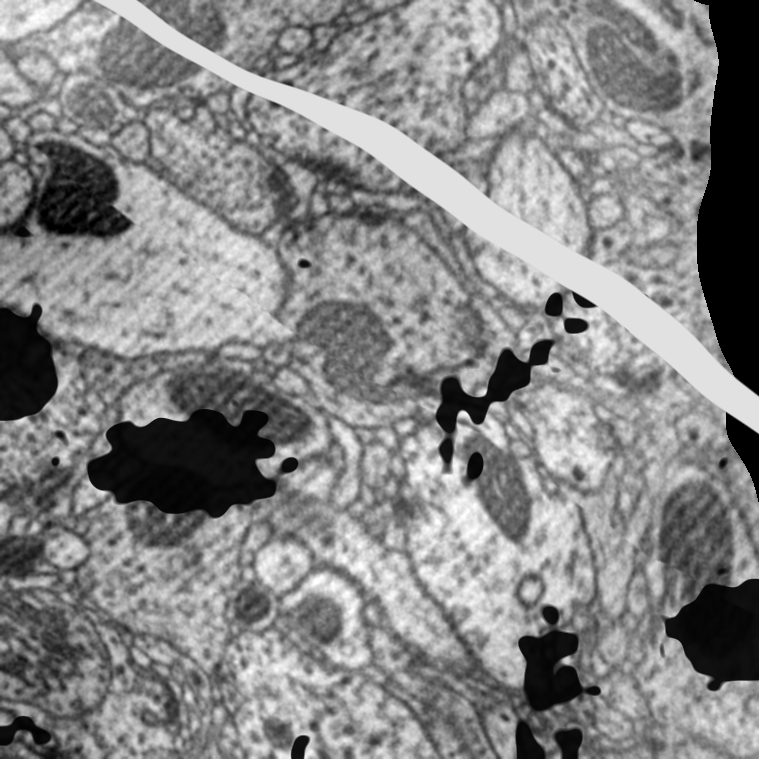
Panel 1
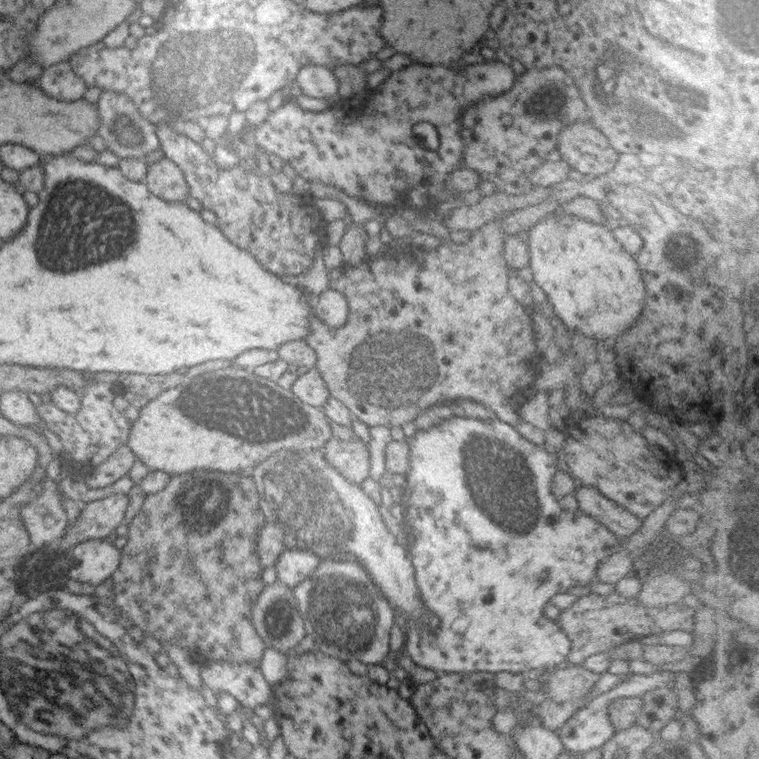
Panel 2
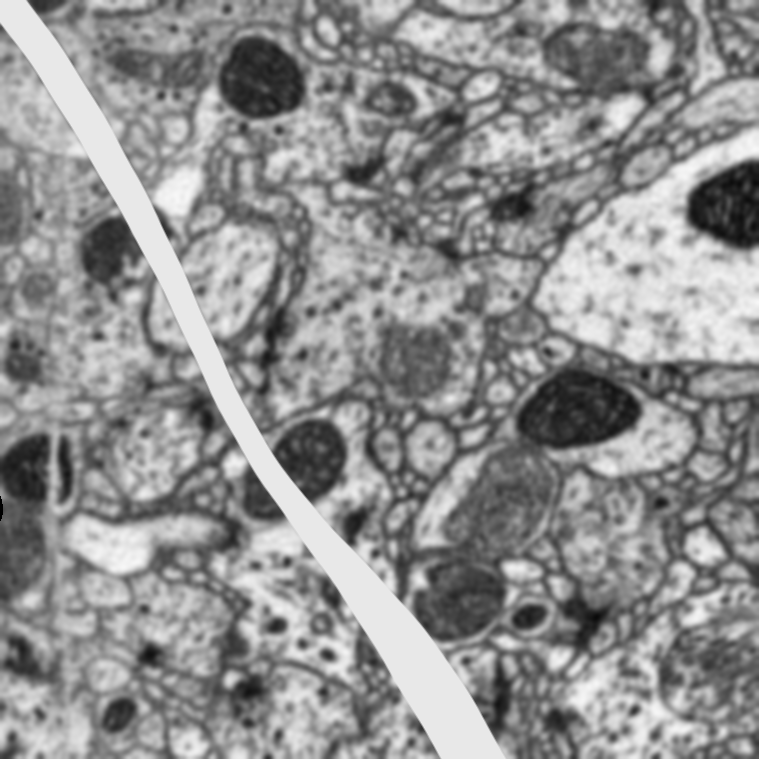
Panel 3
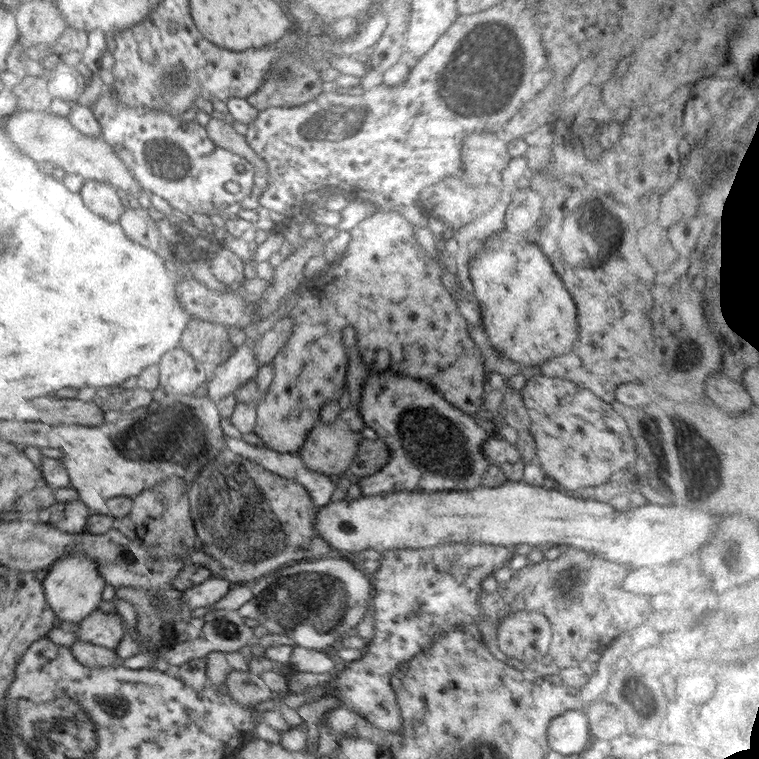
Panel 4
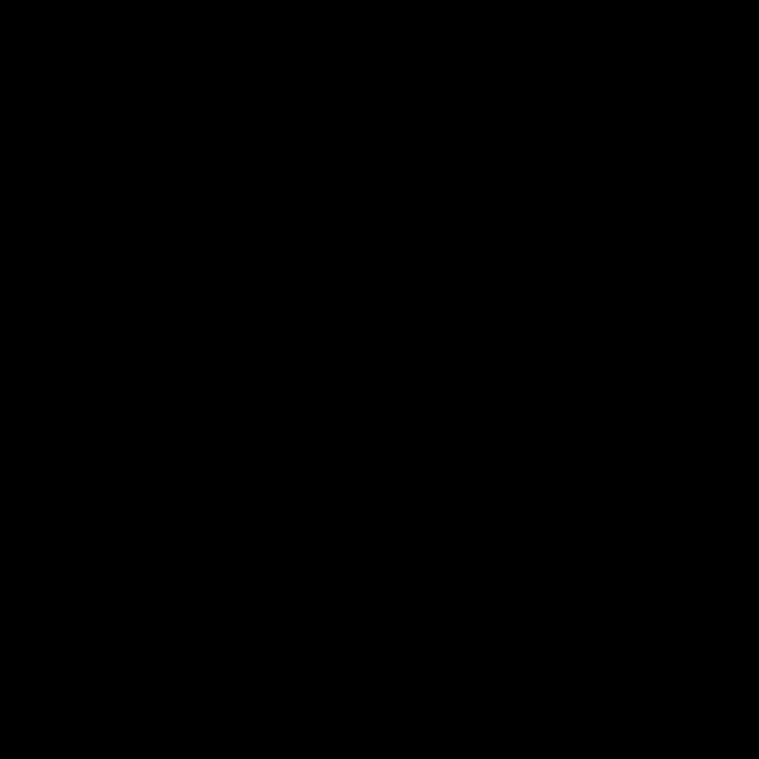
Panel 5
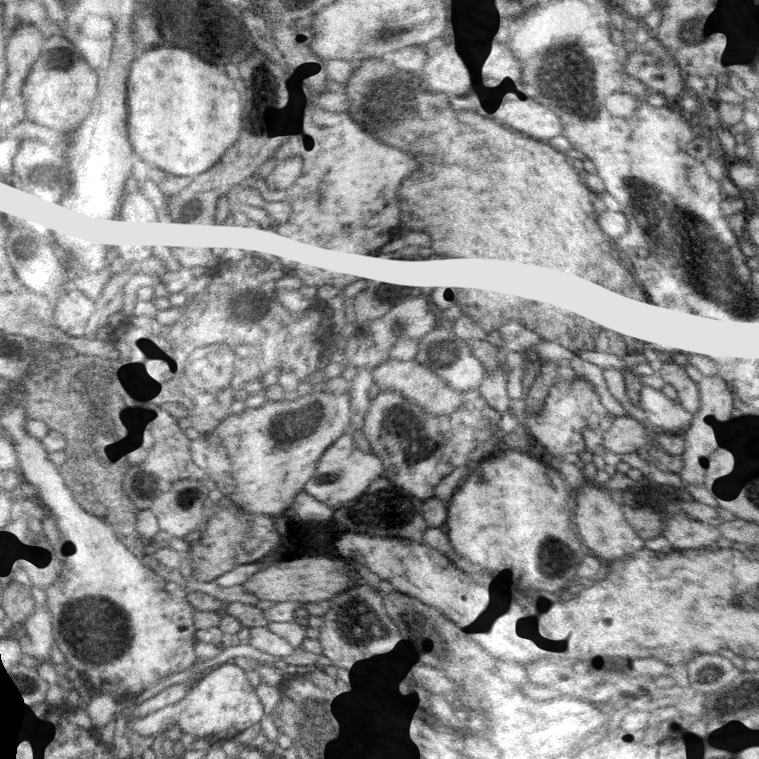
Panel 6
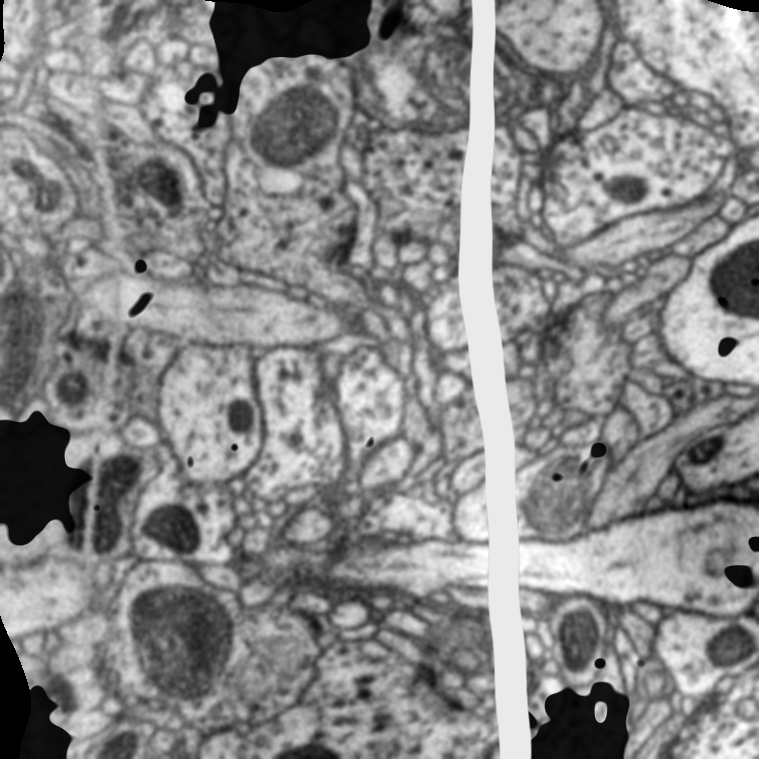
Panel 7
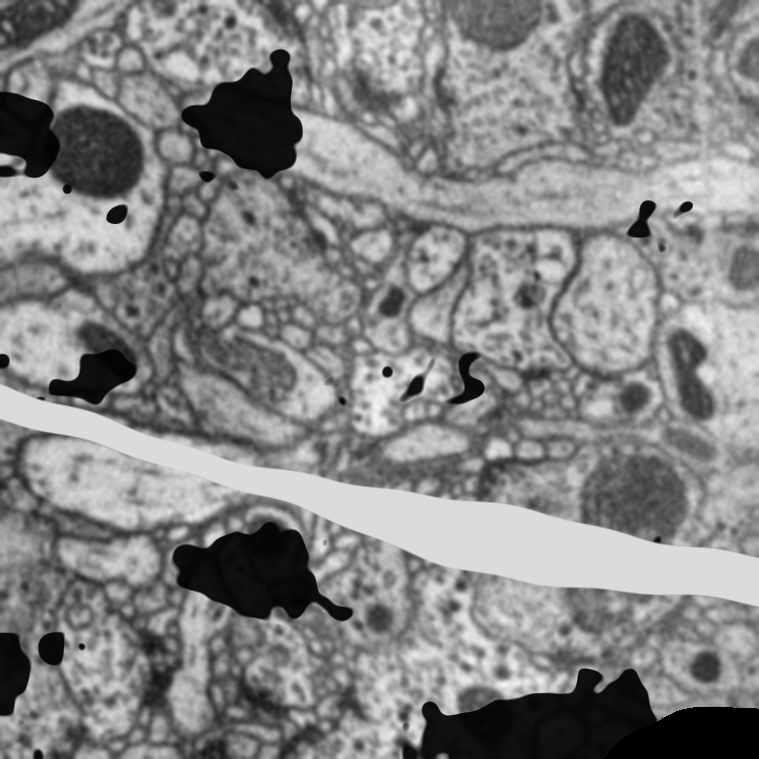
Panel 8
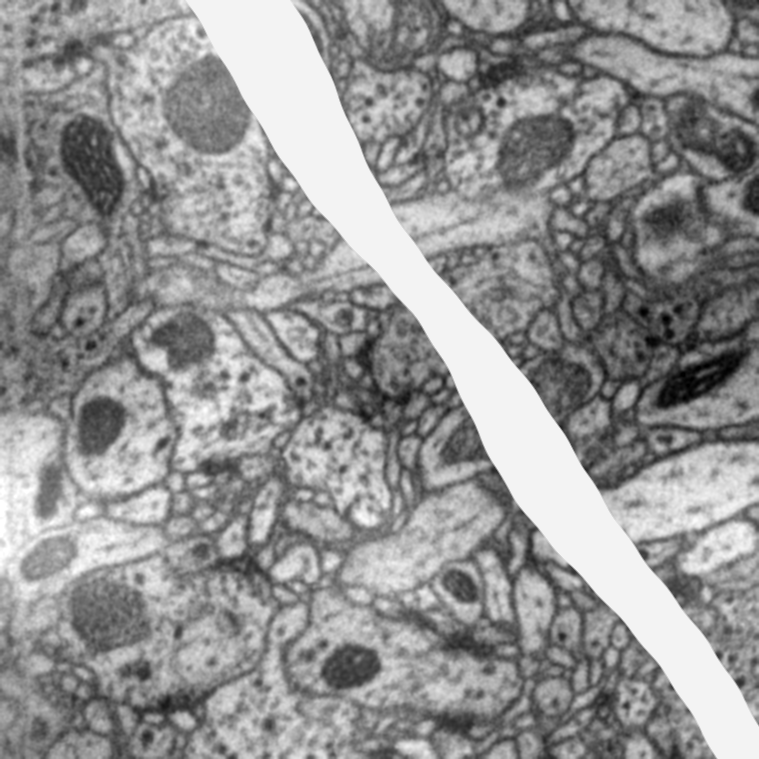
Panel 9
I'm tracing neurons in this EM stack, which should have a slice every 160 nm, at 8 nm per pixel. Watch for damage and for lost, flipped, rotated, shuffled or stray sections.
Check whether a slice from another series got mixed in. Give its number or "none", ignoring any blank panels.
6

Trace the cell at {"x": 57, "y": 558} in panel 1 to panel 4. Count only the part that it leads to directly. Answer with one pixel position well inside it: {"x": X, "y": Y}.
{"x": 73, "y": 589}

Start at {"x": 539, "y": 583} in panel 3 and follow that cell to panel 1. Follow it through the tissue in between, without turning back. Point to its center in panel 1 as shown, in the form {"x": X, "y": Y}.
{"x": 323, "y": 607}

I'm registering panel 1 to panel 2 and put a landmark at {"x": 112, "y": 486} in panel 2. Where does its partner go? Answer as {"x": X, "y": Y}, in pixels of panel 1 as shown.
{"x": 78, "y": 479}

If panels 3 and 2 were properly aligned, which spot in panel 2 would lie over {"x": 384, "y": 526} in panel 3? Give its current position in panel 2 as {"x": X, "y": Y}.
{"x": 411, "y": 525}

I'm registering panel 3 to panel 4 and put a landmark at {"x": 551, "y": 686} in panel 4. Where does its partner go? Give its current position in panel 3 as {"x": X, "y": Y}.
{"x": 203, "y": 694}

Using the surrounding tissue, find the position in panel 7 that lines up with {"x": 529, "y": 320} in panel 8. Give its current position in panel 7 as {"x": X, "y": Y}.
{"x": 282, "y": 448}

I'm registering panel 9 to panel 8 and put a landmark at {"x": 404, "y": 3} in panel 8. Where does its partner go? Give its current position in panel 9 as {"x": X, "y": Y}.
{"x": 361, "y": 66}

